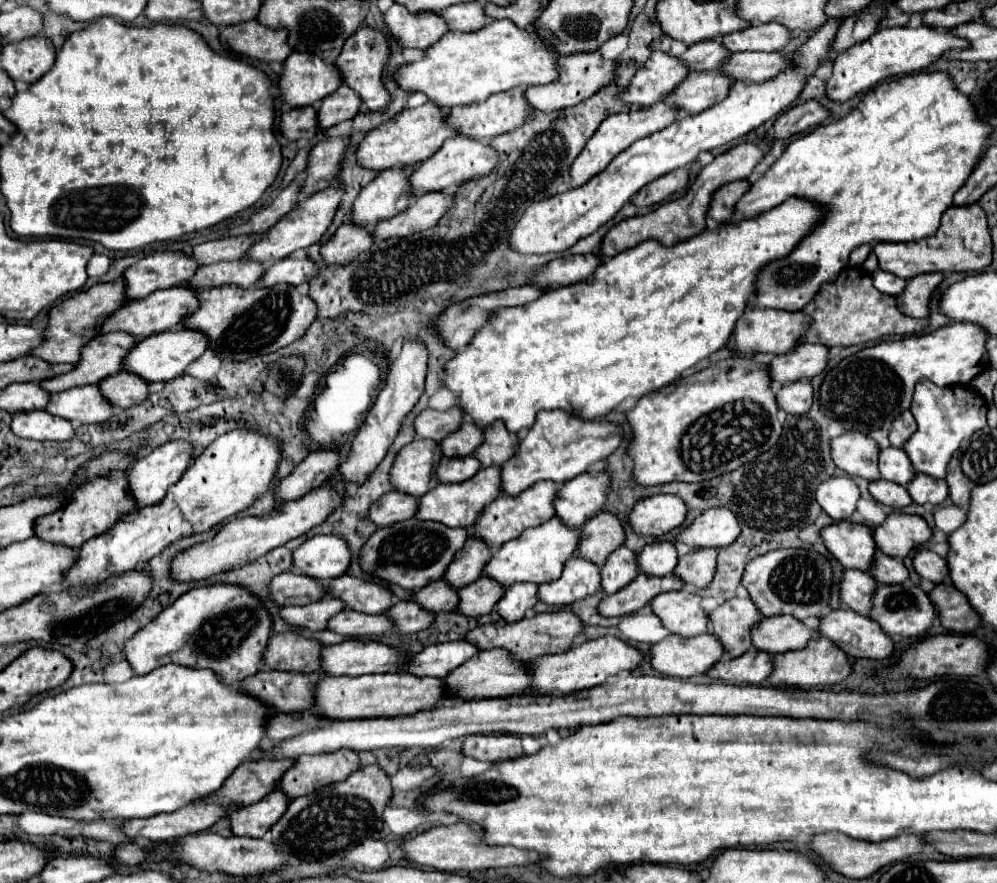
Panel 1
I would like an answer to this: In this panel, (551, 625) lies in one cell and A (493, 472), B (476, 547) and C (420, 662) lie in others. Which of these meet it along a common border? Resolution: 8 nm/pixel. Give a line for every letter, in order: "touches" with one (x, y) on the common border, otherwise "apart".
A: apart
B: apart
C: touches (473, 643)

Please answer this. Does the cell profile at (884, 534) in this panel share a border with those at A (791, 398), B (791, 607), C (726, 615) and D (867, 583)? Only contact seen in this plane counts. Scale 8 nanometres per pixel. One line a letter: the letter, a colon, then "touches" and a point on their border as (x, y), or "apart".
A: apart
B: apart
C: apart
D: apart

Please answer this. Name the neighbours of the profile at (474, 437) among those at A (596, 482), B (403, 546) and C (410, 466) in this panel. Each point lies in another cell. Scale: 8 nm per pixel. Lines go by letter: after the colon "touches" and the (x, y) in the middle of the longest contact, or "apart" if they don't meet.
A: apart
B: apart
C: touches (441, 448)

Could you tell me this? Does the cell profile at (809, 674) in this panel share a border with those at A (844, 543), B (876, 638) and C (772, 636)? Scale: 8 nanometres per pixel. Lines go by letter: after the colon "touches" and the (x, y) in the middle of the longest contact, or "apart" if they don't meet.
A: apart
B: touches (838, 646)
C: touches (796, 649)

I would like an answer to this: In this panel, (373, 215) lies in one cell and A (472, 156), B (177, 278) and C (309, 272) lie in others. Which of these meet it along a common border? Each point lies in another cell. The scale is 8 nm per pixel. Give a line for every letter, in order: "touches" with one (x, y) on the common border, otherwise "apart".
A: touches (408, 185)
B: apart
C: apart

